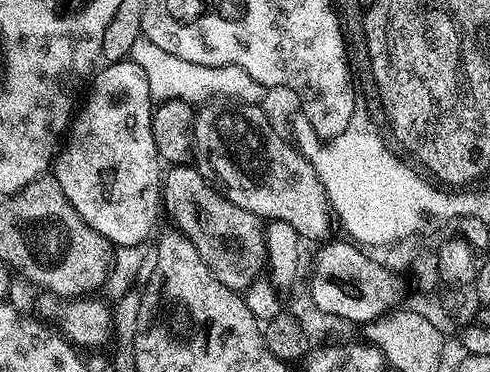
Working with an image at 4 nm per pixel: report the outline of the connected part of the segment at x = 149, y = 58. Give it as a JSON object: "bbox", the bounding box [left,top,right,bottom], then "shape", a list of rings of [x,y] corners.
{"bbox":[129,34,266,105],"shape":[[[143,34],[134,42],[129,59],[138,64],[146,72],[147,83],[153,99],[168,101],[182,99],[184,102],[203,104],[213,98],[231,97],[235,101],[242,101],[252,105],[263,103],[266,87],[256,82],[248,72],[236,65],[208,66],[191,64],[188,60],[181,60],[170,52],[163,51],[152,40]]]}

